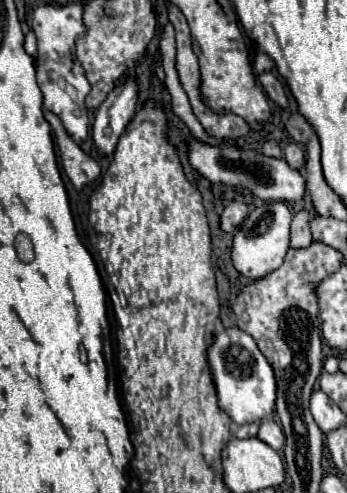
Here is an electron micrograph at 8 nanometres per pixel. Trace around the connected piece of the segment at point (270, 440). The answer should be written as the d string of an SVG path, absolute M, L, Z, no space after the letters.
M264 421L260 423L260 431L258 431L258 439L268 443L272 449L280 451L284 447L284 431L276 421Z

